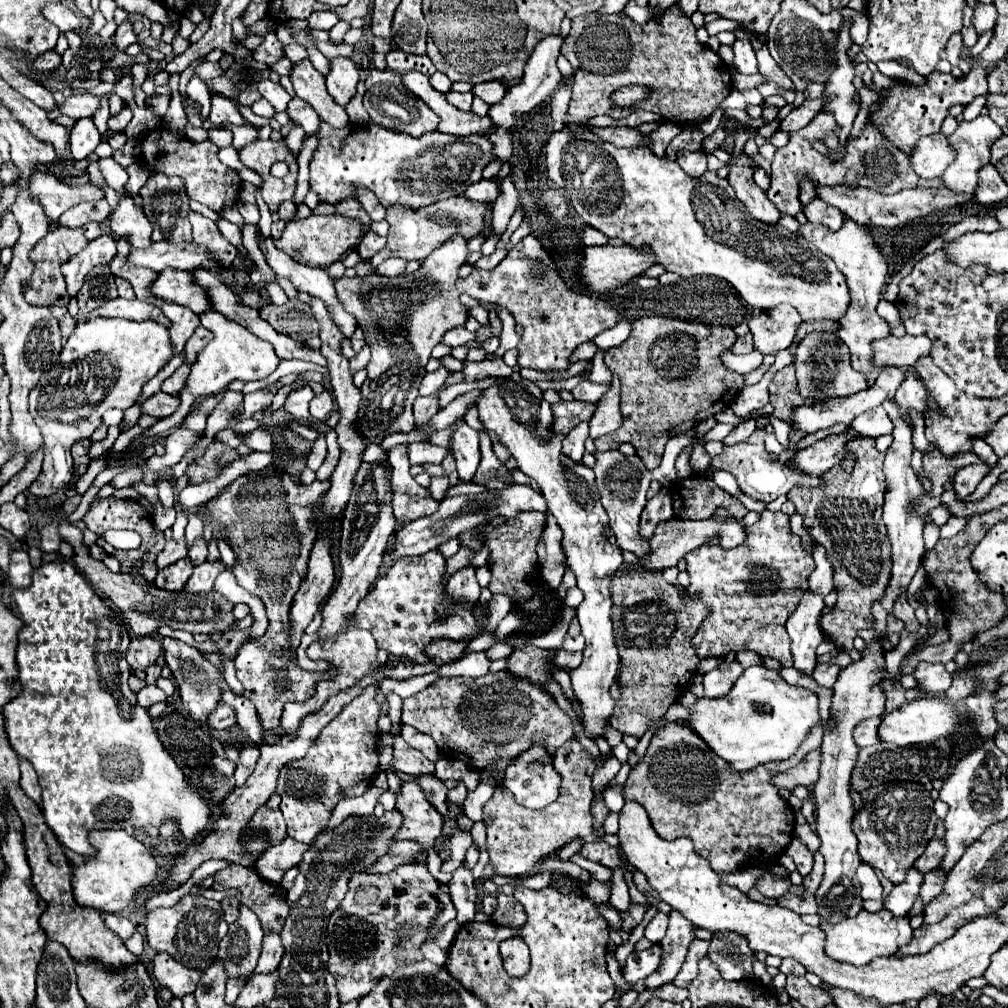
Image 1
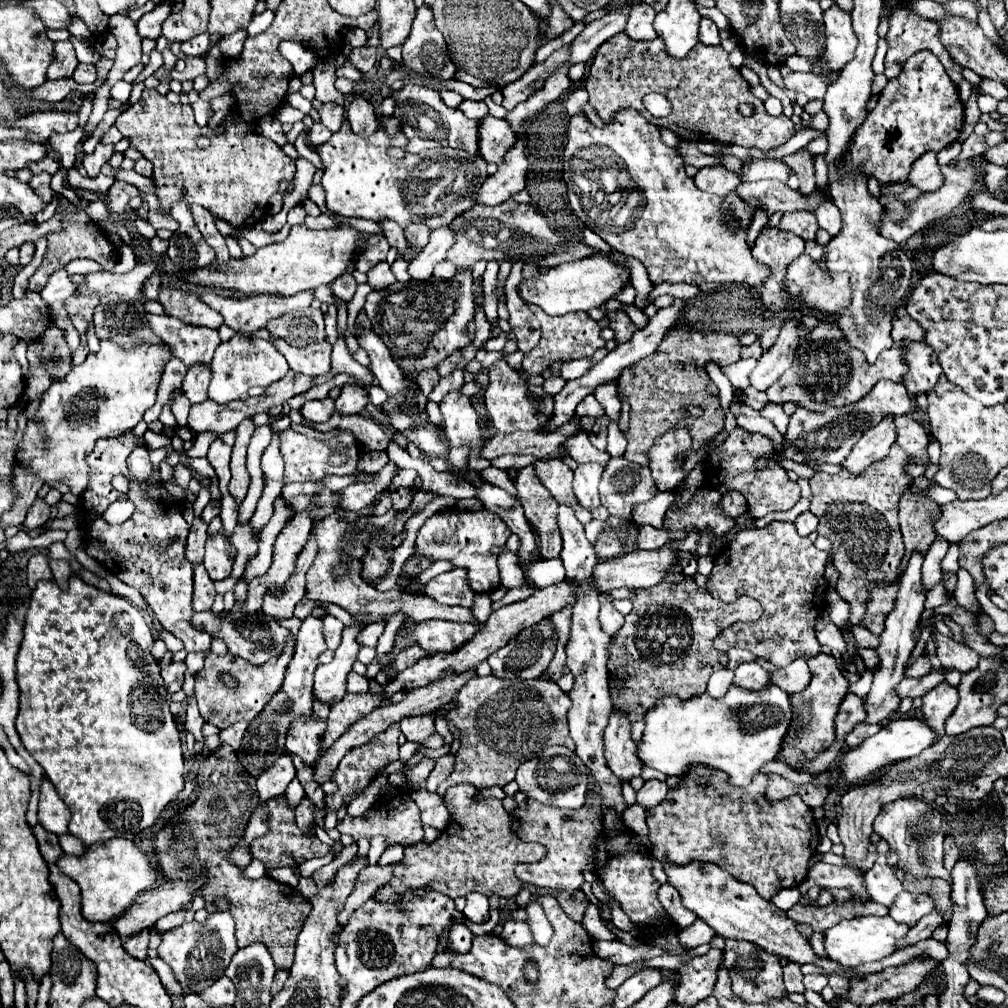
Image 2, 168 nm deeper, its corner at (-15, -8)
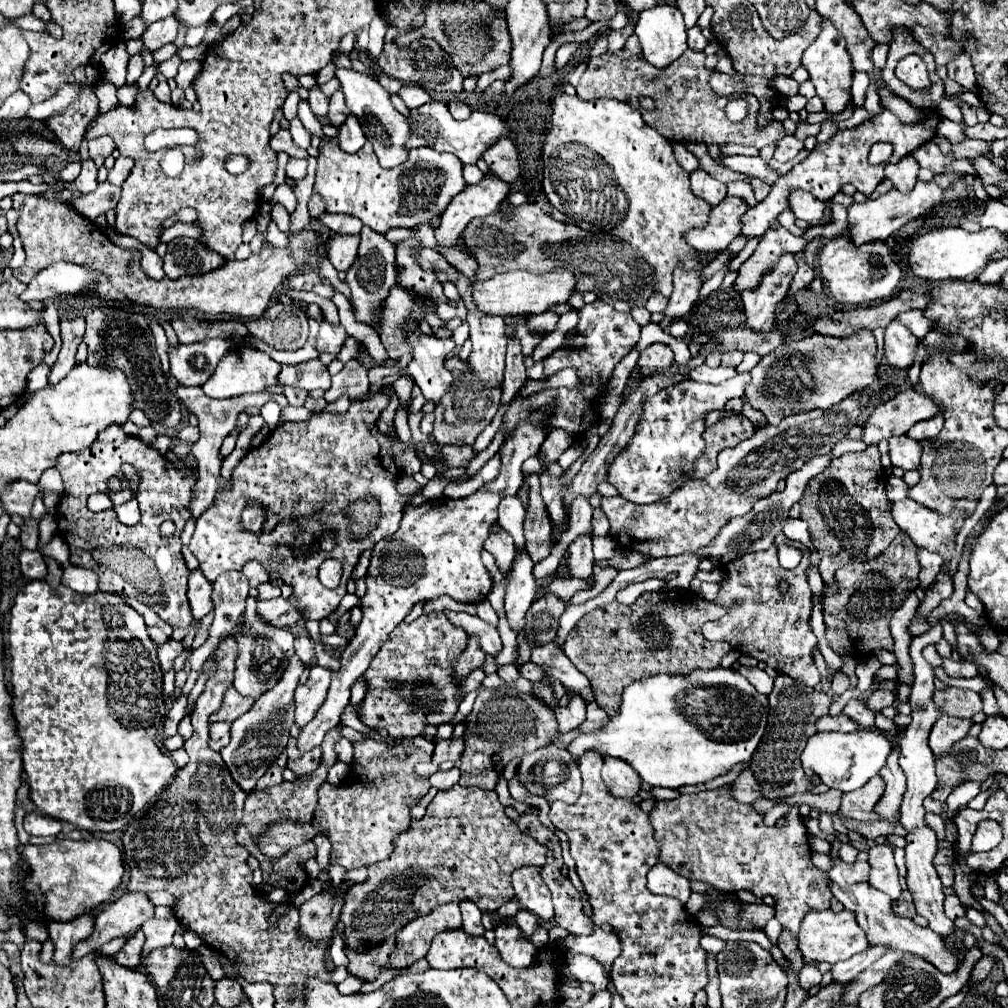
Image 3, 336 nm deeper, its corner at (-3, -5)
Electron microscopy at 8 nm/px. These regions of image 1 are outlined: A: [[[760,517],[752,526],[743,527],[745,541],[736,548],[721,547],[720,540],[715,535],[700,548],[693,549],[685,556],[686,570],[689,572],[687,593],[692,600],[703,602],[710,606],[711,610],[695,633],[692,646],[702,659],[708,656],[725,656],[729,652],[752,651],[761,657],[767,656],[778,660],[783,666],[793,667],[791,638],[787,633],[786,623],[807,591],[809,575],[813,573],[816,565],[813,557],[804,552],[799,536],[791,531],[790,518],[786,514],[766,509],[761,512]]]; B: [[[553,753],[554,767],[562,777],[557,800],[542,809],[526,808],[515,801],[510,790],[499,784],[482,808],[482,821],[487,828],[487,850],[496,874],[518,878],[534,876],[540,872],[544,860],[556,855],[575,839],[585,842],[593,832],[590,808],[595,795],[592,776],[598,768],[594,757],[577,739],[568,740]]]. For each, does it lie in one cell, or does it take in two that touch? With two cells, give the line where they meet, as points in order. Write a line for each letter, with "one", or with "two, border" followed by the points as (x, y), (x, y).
A: one
B: one

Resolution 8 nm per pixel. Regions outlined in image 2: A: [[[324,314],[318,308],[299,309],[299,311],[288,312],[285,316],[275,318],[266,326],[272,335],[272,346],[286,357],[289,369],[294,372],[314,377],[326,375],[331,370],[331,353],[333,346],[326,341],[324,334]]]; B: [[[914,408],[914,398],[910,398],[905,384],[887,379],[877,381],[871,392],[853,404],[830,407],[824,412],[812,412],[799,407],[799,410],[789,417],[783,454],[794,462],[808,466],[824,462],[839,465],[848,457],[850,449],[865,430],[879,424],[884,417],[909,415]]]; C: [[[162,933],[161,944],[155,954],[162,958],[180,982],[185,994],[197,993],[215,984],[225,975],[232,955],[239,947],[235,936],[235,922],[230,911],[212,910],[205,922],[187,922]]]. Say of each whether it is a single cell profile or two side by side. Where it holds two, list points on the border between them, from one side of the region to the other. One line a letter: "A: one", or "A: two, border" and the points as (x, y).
A: two, border (272, 337), (279, 336), (296, 346), (325, 339)
B: one
C: one

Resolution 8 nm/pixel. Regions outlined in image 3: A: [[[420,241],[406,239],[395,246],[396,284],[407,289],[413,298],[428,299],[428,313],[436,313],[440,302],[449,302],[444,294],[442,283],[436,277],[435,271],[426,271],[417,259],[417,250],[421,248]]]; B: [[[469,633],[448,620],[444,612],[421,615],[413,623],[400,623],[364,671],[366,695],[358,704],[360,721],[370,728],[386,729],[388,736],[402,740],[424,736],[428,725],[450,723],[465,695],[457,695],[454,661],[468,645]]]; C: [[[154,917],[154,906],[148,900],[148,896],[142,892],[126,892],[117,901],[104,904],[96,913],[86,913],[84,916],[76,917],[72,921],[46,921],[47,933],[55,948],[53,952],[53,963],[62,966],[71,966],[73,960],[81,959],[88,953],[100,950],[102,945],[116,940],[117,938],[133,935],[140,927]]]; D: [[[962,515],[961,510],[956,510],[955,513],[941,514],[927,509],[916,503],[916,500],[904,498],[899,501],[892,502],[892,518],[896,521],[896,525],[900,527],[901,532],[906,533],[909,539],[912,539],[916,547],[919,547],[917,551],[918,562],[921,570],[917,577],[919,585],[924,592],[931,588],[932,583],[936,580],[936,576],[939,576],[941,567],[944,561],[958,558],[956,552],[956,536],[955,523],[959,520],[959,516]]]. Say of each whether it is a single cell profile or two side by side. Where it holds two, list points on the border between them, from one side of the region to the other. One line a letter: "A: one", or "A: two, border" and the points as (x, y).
A: one
B: one
C: two, border (95, 913), (91, 932), (72, 949), (71, 955), (74, 958)
D: two, border (919, 548), (927, 548), (937, 552), (945, 560)

